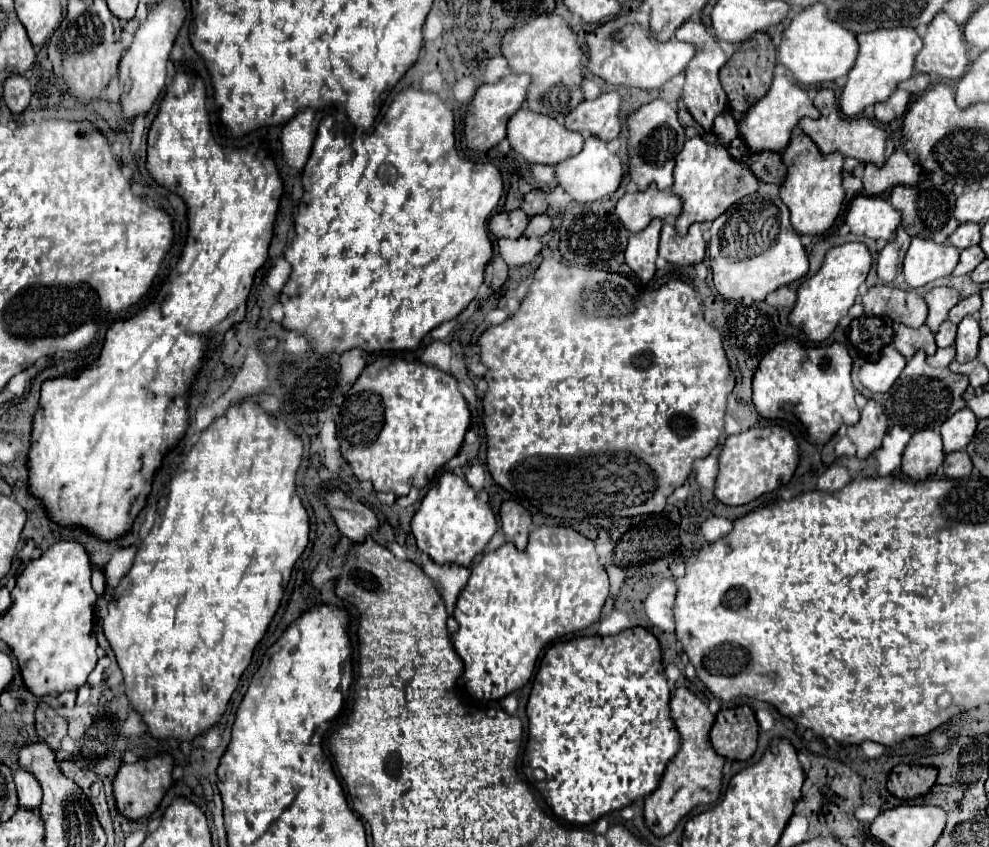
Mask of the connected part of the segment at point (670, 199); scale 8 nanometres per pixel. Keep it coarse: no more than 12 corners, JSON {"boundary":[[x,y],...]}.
{"boundary":[[650,184],[626,192],[616,214],[630,232],[678,216],[682,200]]}

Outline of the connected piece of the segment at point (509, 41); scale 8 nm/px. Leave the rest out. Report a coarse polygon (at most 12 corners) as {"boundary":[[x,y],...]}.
{"boundary":[[558,14],[502,38],[532,76],[528,108],[562,118],[582,100],[586,52]]}

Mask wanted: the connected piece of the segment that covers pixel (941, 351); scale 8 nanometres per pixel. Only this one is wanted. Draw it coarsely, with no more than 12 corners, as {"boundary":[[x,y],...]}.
{"boundary":[[938,348],[928,364],[944,368],[954,360],[956,348]]}

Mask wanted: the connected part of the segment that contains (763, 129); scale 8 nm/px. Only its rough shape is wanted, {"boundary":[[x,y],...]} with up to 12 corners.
{"boundary":[[774,76],[766,98],[738,122],[750,150],[780,152],[804,116],[808,92]]}

